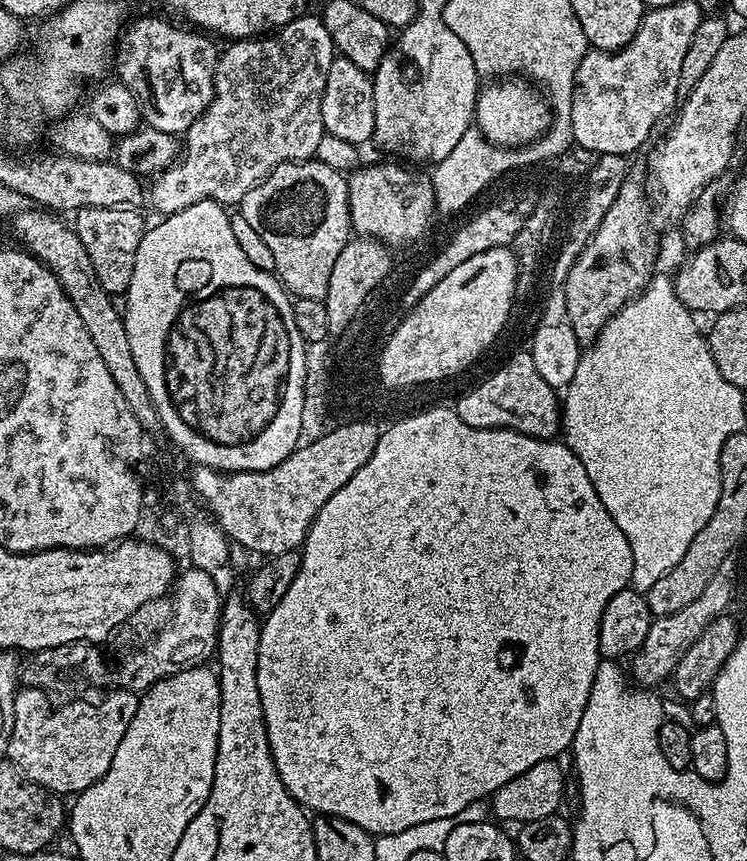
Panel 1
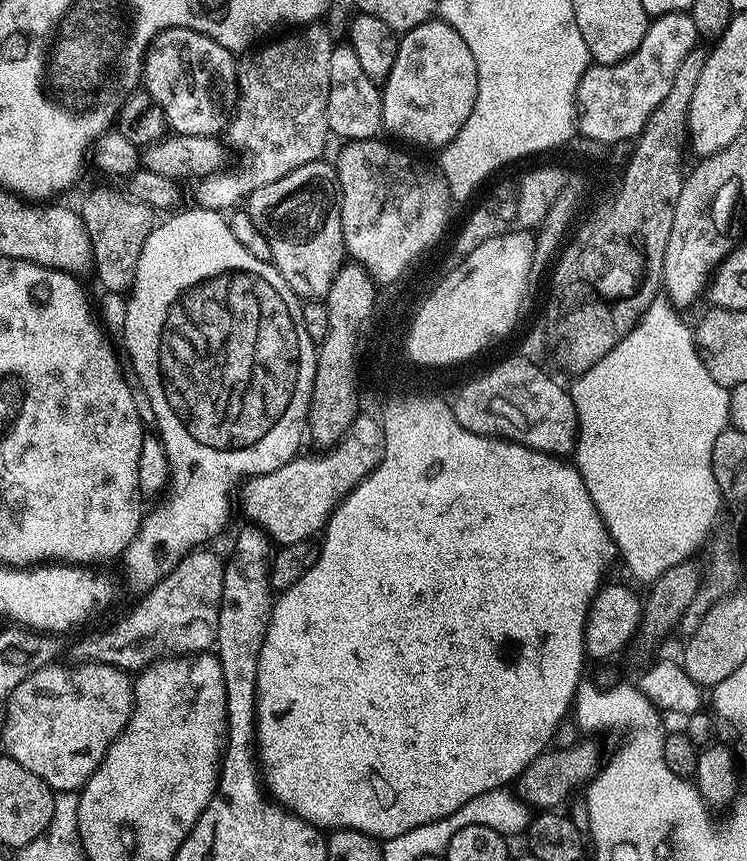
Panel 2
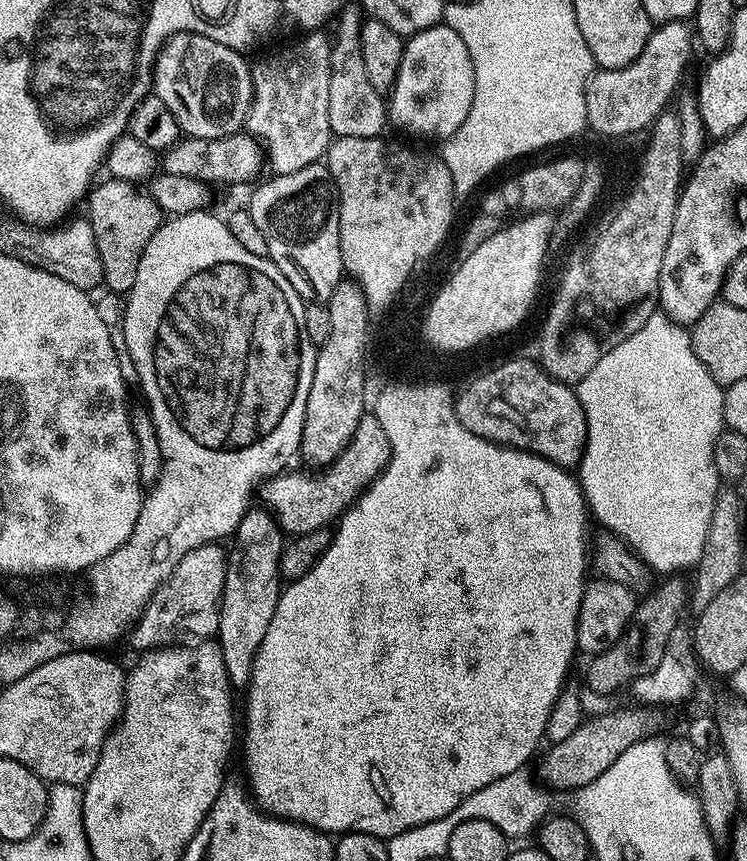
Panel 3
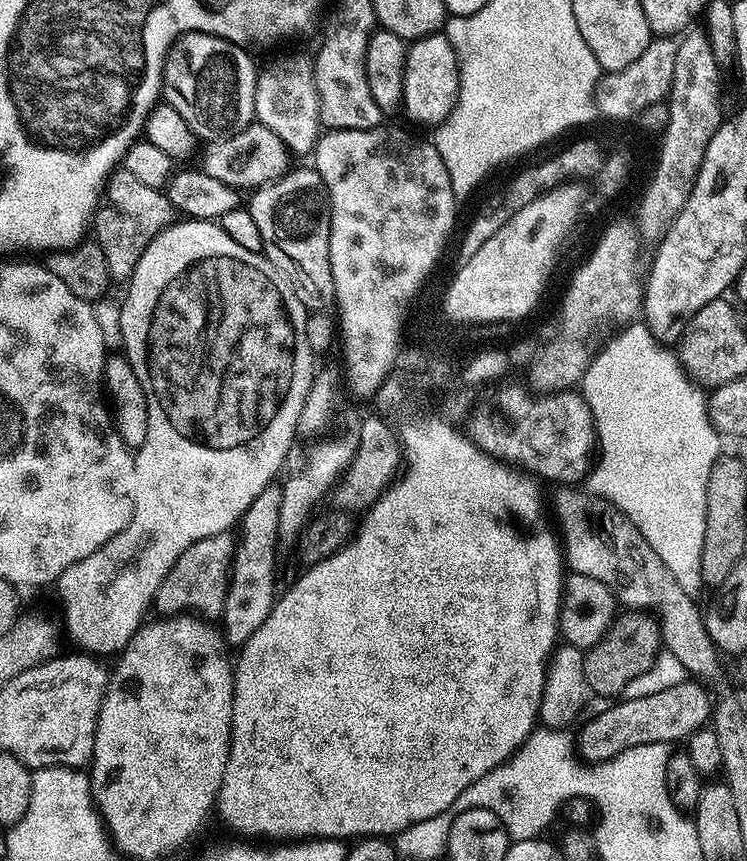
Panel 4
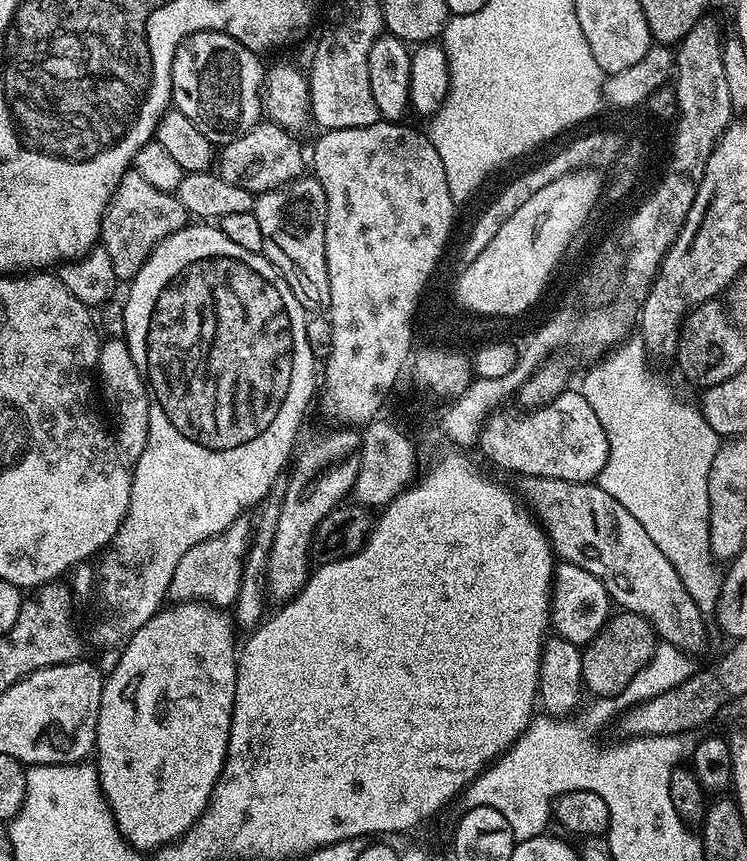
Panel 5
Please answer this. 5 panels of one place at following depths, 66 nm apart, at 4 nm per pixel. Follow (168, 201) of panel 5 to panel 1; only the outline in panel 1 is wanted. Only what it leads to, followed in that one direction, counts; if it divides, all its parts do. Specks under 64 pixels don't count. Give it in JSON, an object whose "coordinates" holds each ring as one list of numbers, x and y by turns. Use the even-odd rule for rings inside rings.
{"coordinates":[[94,206,80,208,74,213,74,227,82,246,86,246,86,254,90,254,90,262,94,262,94,274,98,274,98,282,102,282,102,290,110,293,127,293,130,286,130,274,134,274,134,258,138,254,138,246,146,231,144,216,136,206,127,208,107,208]]}

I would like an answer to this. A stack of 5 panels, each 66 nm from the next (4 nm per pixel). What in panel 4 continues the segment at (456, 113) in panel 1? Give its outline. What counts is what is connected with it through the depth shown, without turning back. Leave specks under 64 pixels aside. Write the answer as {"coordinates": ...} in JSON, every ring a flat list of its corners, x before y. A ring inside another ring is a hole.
{"coordinates":[[432,33,409,45,406,68,403,74,402,108,407,116,422,124,438,126,452,113,460,91,459,58,445,33]]}

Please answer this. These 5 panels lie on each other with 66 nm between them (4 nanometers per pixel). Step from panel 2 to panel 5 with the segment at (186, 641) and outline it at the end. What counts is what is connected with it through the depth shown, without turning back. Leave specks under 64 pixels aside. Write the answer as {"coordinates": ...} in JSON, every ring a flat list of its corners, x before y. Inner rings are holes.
{"coordinates":[[241,514,236,520,226,526,219,536,211,536,186,550,170,576,170,586,166,596,172,602,187,602,199,600,205,604,215,604,225,610,231,609,236,603,236,594,240,589,240,582,244,577,244,559,248,556,248,549,252,543,251,519]]}

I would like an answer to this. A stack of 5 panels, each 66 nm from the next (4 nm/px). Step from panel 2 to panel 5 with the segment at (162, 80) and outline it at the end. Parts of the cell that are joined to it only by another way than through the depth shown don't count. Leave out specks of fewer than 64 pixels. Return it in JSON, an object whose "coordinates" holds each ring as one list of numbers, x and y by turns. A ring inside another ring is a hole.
{"coordinates":[[195,32,190,34,177,46,172,59,172,104,175,111,186,114,186,118,190,118,190,122,194,122,194,126,198,126,198,130,202,130,202,134,206,134,206,138,210,138,213,145,216,146,229,144,234,138,246,134,246,130,250,130,262,120,262,89,266,68,265,65,260,65,260,60,261,57,257,53,251,52,246,46,242,46,242,42,235,35,227,32]]}

